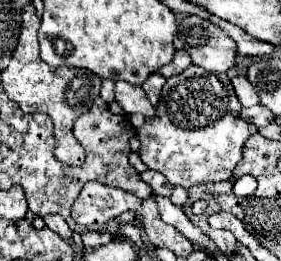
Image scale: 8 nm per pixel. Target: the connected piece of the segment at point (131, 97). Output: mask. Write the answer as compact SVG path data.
M116 81L116 101L122 105L124 113L140 113L144 117L154 117L156 109L150 105L146 93L142 87L126 83L126 81Z

